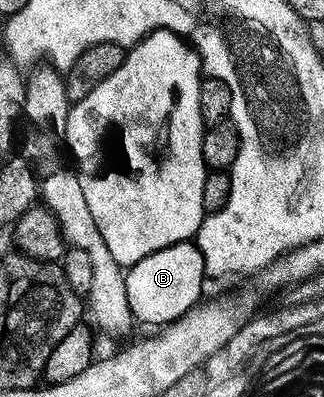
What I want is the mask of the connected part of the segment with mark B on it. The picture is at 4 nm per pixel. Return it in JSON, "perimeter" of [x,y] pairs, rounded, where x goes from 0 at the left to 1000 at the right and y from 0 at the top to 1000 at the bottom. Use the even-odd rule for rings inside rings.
{"perimeter":[[[602,610],[540,612],[512,627],[488,627],[488,637],[438,647],[438,657],[392,675],[383,695],[389,748],[398,753],[410,806],[515,819],[556,804],[590,773],[620,761],[617,730],[630,723],[630,703],[630,650]]]}

